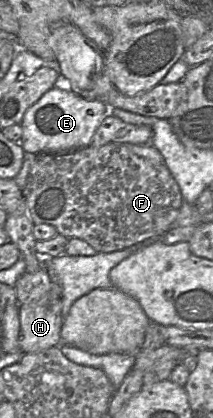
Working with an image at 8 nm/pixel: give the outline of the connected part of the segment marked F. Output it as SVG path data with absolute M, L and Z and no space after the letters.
M118 143L37 154L23 196L33 225L50 224L59 234L80 238L104 253L163 236L183 203L180 187L165 164L153 164Z

